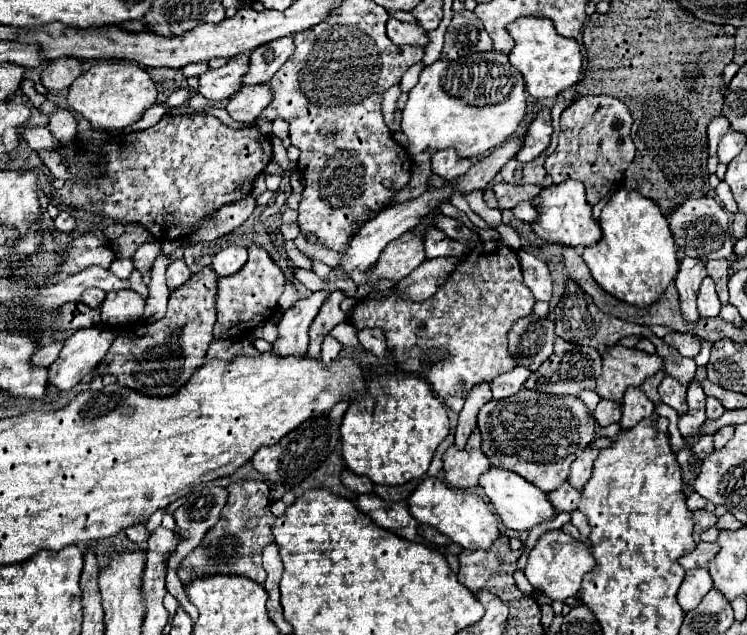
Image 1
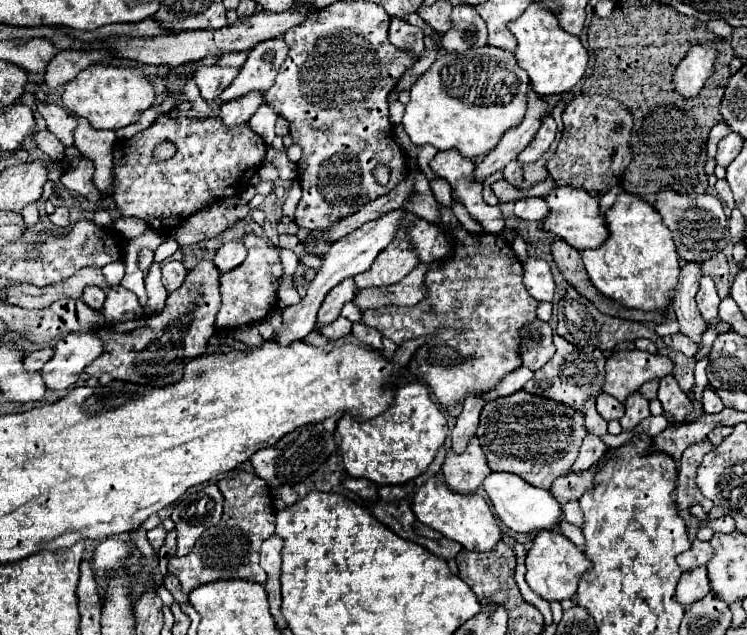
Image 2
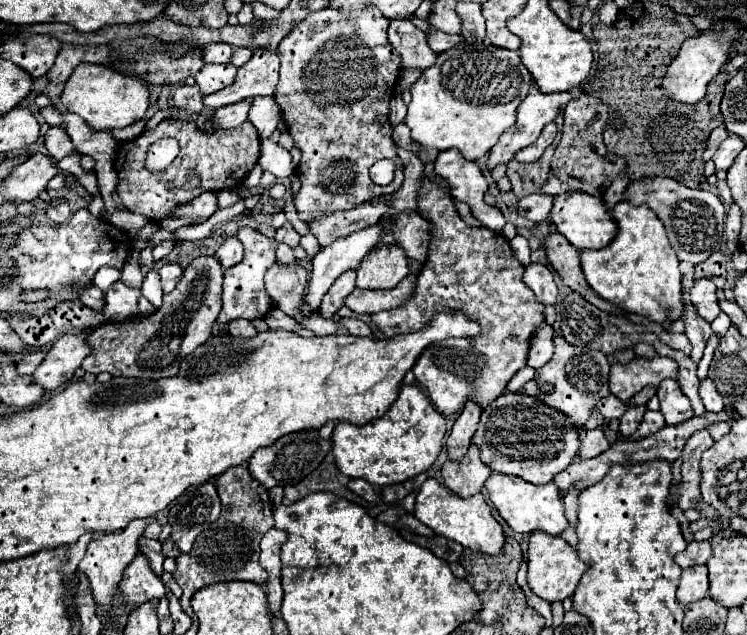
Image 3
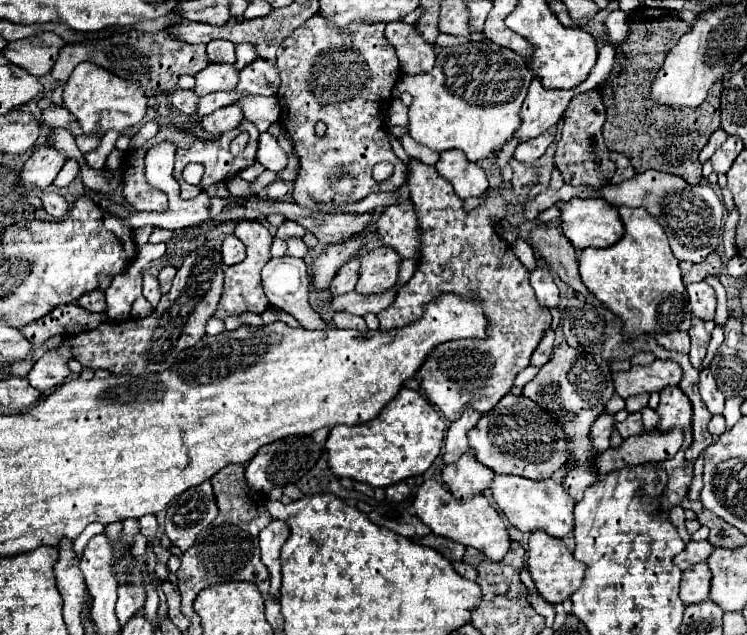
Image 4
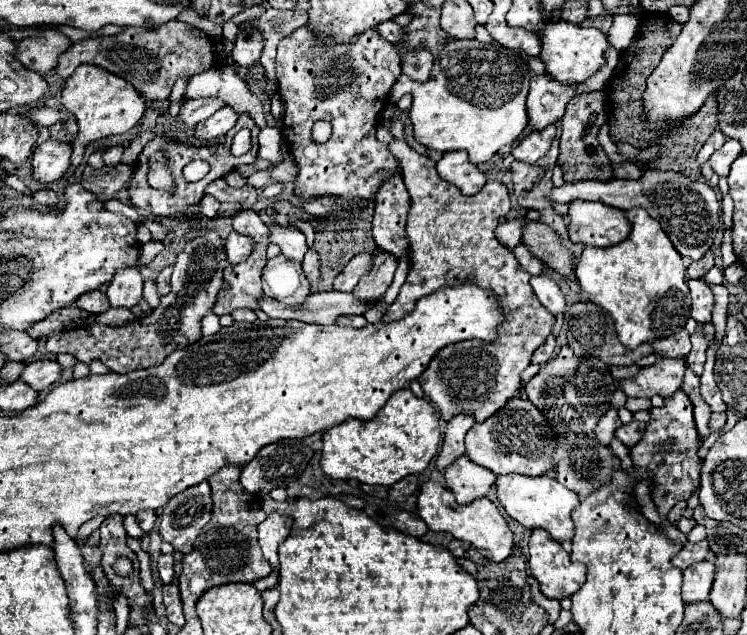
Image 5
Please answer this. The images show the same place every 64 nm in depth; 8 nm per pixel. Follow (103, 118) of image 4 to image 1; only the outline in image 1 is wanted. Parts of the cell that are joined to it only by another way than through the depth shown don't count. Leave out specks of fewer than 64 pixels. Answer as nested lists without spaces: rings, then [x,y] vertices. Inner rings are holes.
[[[96,64],[72,82],[66,96],[68,106],[84,116],[92,128],[122,130],[140,120],[140,116],[154,106],[156,86],[148,72],[136,64]]]

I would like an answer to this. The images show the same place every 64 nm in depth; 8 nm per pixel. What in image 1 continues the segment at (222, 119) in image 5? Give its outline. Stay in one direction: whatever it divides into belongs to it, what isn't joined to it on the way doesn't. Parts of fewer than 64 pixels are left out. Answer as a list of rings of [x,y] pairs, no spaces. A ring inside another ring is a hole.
[[[268,84],[252,86],[252,88],[242,88],[240,92],[236,92],[228,100],[226,112],[236,122],[252,124],[270,102],[272,102],[272,92],[270,92]]]

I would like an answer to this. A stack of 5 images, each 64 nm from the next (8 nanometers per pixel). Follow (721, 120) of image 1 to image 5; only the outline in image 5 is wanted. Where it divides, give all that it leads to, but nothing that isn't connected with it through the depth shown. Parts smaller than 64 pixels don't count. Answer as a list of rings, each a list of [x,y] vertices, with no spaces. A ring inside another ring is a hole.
[[[716,130],[708,140],[706,140],[706,144],[700,148],[700,152],[698,152],[698,158],[696,158],[696,162],[702,166],[704,162],[708,162],[710,160],[710,156],[718,150],[718,148],[722,148],[722,144],[726,142],[726,136],[720,132],[720,130]]]

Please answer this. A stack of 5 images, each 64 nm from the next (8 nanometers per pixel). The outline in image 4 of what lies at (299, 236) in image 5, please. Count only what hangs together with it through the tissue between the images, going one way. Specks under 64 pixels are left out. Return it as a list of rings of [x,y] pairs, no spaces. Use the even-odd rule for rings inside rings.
[[[286,238],[286,246],[288,246],[288,250],[286,250],[288,256],[304,258],[308,254],[308,248],[306,248],[306,244],[304,244],[302,238]]]

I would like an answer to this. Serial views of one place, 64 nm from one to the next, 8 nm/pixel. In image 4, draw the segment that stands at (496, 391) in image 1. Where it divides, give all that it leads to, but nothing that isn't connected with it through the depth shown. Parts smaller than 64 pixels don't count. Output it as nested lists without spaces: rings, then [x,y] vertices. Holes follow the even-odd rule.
[[[528,366],[528,368],[524,368],[524,370],[516,376],[516,384],[514,384],[514,386],[516,386],[516,388],[524,388],[524,384],[530,382],[536,374],[538,374],[538,368],[536,368],[536,366]]]

